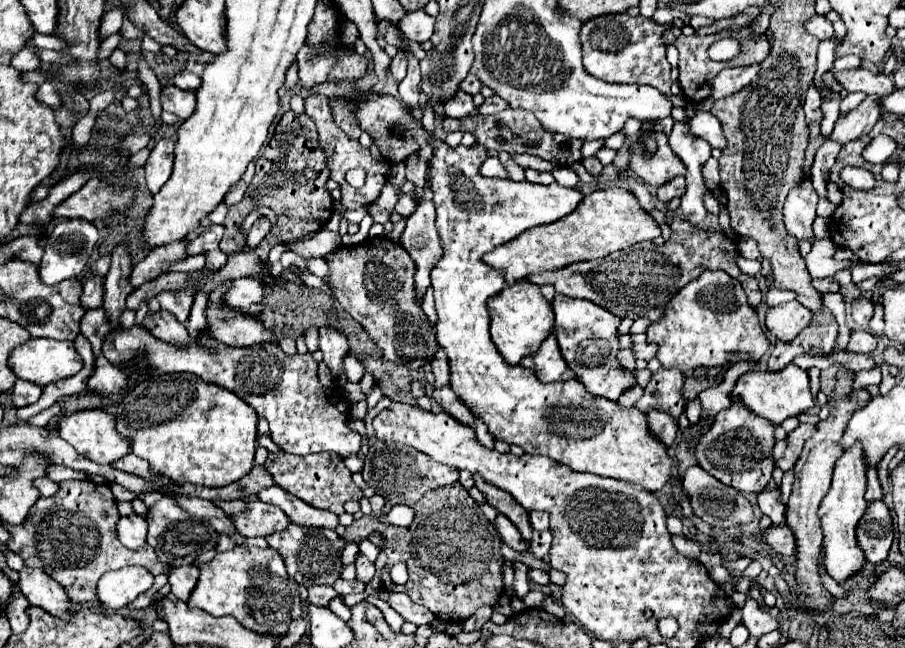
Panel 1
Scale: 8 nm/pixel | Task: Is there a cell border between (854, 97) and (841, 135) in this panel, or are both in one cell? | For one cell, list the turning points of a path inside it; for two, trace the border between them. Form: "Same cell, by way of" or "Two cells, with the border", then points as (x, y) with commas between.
Two cells, with the border (841, 115), (848, 114), (850, 110), (854, 110), (854, 108), (857, 108), (867, 98), (867, 95)

